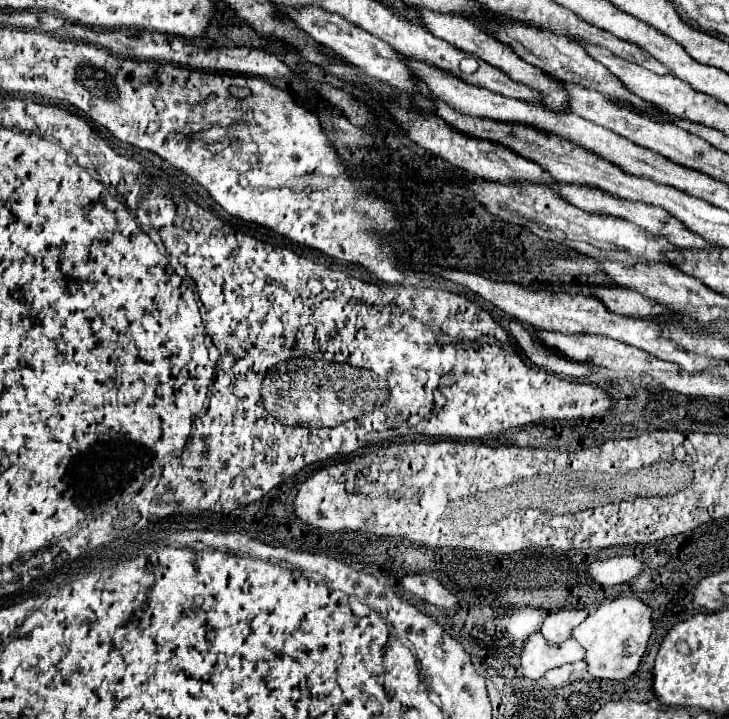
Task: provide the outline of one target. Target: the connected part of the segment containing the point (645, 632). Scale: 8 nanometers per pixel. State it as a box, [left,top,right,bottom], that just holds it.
[573,596,653,680]

